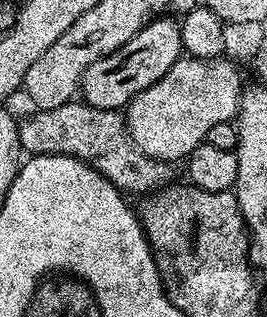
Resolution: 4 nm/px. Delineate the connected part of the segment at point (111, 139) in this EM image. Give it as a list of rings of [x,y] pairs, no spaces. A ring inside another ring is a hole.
[[[72,99],[56,109],[40,109],[32,114],[32,117],[18,122],[19,143],[24,154],[76,157],[86,165],[92,165],[127,195],[146,195],[168,180],[168,166],[145,155],[131,142],[124,114],[120,110],[95,109],[82,100]]]

